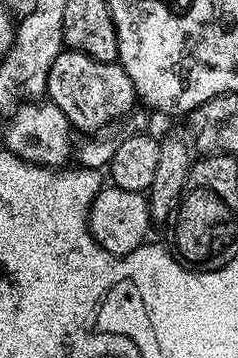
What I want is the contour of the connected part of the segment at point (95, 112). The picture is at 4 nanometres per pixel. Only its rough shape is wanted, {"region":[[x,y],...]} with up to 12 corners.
{"region":[[62,49],[47,98],[70,126],[104,131],[135,103],[117,62]]}

